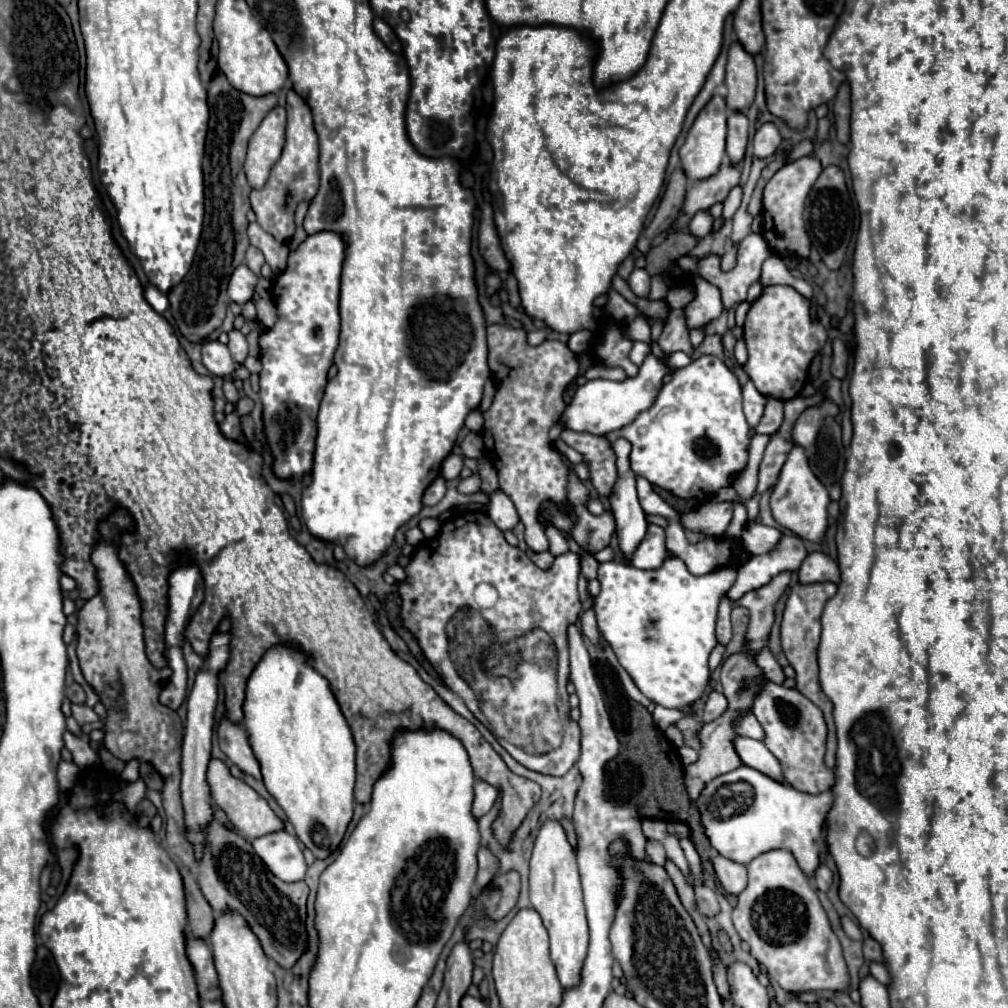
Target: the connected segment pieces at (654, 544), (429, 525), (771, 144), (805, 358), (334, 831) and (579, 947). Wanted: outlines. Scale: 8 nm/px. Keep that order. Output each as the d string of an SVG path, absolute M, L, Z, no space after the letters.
M650 524L646 538L640 542L640 546L634 552L632 558L632 566L640 568L640 570L656 570L662 566L662 562L668 556L666 544L664 544L666 536L664 536L664 528Z
M422 518L418 526L420 526L420 530L424 532L424 536L426 536L426 538L436 536L436 532L440 530L440 522L438 522L436 518Z
M764 124L758 128L758 132L754 134L754 140L752 140L752 146L754 146L754 156L756 158L770 158L776 148L780 146L782 138L776 130L774 124Z
M764 286L760 298L750 306L744 340L748 346L748 360L742 366L764 396L778 400L796 398L808 382L808 368L812 358L826 342L826 330L810 318L810 304L792 286Z
M276 644L264 652L252 676L248 678L242 710L244 728L250 748L260 764L266 790L280 804L302 844L310 848L316 858L328 858L330 852L342 842L346 826L353 818L352 790L356 781L356 747L352 732L330 690L328 680L308 664L304 652L290 644Z
M552 818L542 824L534 842L530 858L530 902L542 916L542 922L550 934L550 956L558 978L564 988L572 988L578 984L578 972L582 968L582 960L586 958L588 924L574 848L570 846L562 824Z

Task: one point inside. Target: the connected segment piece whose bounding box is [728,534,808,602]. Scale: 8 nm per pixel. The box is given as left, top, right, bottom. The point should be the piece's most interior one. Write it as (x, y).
(787, 556)

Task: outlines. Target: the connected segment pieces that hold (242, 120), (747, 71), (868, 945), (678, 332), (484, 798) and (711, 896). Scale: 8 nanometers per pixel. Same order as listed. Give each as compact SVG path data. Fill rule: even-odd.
M216 72L210 88L208 88L208 106L210 106L210 128L208 128L208 138L206 138L206 156L204 156L204 186L206 186L206 216L204 216L204 232L202 232L202 240L198 244L198 252L192 264L192 270L188 272L188 276L168 294L170 300L170 312L172 318L180 330L180 334L192 342L192 344L206 344L210 334L220 328L220 324L226 318L226 288L228 288L228 280L232 276L232 272L236 270L236 266L240 266L244 262L244 254L248 250L248 220L246 220L246 212L250 210L250 186L246 182L244 176L244 158L246 158L246 148L250 142L250 136L256 132L258 124L264 120L266 112L270 112L270 108L276 106L276 94L266 94L266 96L250 96L244 94L240 90L236 90L234 86L230 86L230 82L226 82L226 76L222 72Z
M734 42L730 46L728 54L728 66L726 66L726 104L732 112L746 112L754 102L756 92L756 66L754 58L738 44Z
M866 938L864 940L864 960L866 960L866 964L870 964L870 962L884 962L884 958L882 958L882 946L874 940L874 938Z
M670 310L670 316L664 324L664 332L658 338L660 348L670 354L682 348L690 348L690 330L686 326L686 314L684 310Z
M476 780L474 790L476 790L476 798L474 798L472 812L474 812L476 818L480 818L494 806L494 802L498 798L498 790L492 784L484 782L484 780Z
M696 886L694 888L696 892L696 904L698 904L698 912L702 916L716 916L720 912L720 906L718 906L718 898L716 898L716 892L710 890L708 886Z

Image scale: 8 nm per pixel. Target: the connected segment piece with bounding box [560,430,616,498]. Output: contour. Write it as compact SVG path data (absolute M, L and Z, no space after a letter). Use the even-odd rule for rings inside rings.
M564 430L560 438L582 454L582 462L586 462L590 470L592 486L602 498L606 498L616 482L616 454L612 444L604 436L574 430Z

